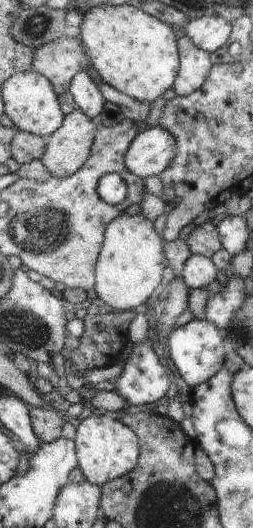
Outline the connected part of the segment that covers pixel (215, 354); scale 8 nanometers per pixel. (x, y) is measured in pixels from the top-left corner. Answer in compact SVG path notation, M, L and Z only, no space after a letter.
M207 319L191 320L189 323L185 323L185 325L173 330L168 337L167 345L170 358L177 367L177 371L191 389L209 381L222 370L225 355L228 351L223 333Z

